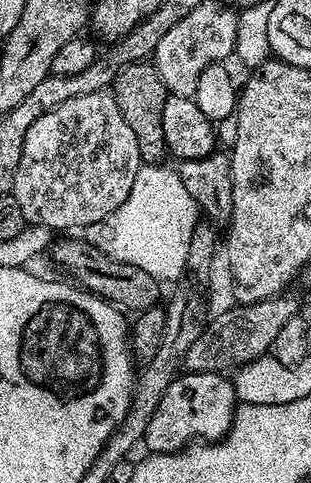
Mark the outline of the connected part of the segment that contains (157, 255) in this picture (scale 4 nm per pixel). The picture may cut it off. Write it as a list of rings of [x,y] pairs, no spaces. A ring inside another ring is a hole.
[[[143,165],[125,205],[113,209],[99,223],[89,224],[85,239],[111,259],[137,265],[137,269],[145,269],[154,279],[175,281],[188,270],[189,241],[197,233],[199,214],[199,204],[172,168],[170,171],[167,165]]]

